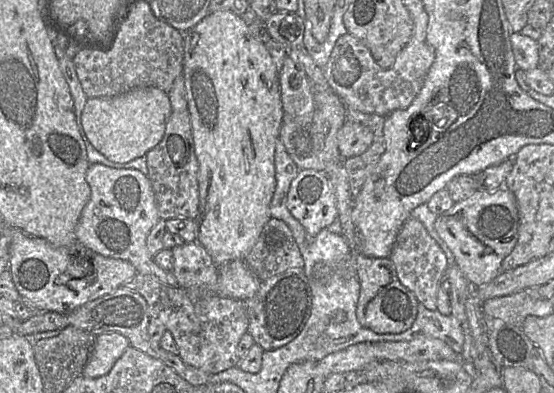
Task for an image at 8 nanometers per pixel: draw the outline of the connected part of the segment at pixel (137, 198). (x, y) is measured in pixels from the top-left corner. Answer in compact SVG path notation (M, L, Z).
M90 163L86 180L91 196L75 228L76 241L104 257L130 262L137 274L153 275L168 286L178 287L172 271L156 265L147 249L147 236L160 220L149 178L135 169L115 169Z

